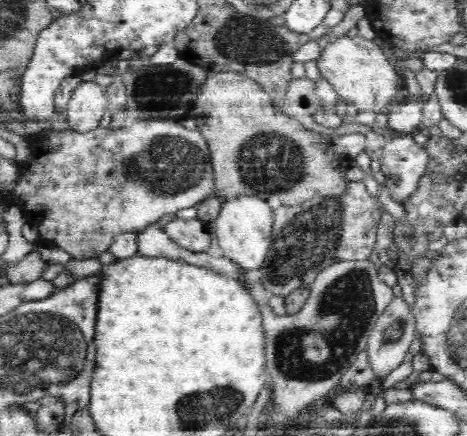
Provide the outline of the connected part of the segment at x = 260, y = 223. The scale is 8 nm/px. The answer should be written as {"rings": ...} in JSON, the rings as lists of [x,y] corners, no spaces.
{"rings":[[[245,193],[229,197],[229,201],[221,206],[223,209],[215,221],[215,227],[217,227],[217,243],[221,245],[223,255],[238,263],[246,271],[259,269],[273,243],[274,215],[271,215],[271,207],[261,196],[246,195]]]}

